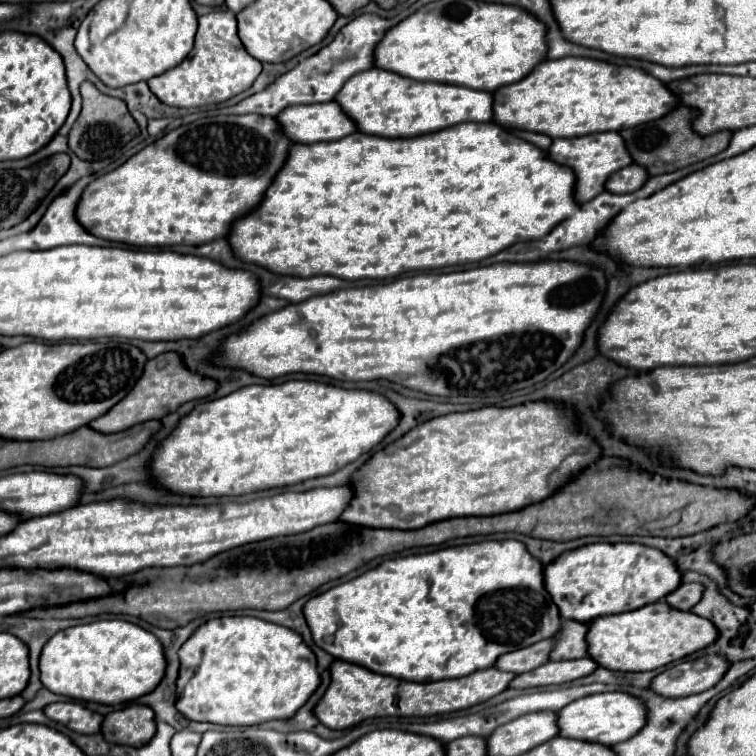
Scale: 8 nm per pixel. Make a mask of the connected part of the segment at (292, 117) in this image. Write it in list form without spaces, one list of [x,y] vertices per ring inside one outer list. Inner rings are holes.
[[[331,103],[317,105],[293,105],[283,109],[277,117],[285,125],[285,133],[299,143],[317,143],[317,141],[337,141],[355,133],[355,123],[345,117],[343,109]]]

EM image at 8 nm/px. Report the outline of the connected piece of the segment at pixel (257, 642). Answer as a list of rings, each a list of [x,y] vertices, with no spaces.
[[[219,617],[219,619],[211,619],[205,625],[201,625],[189,639],[187,643],[179,649],[179,659],[181,659],[181,669],[179,669],[179,679],[177,679],[177,709],[191,721],[209,721],[209,723],[217,723],[217,725],[259,725],[263,721],[271,721],[271,719],[291,719],[305,703],[307,699],[315,693],[315,689],[321,685],[321,677],[317,671],[317,659],[315,653],[309,649],[309,645],[301,639],[301,635],[293,629],[287,629],[283,625],[275,625],[257,617]]]

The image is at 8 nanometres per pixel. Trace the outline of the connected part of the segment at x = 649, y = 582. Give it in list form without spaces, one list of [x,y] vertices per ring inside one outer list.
[[[593,543],[575,551],[567,551],[557,557],[557,561],[549,563],[545,567],[545,585],[553,601],[557,603],[563,619],[589,623],[601,615],[625,613],[665,599],[667,593],[673,593],[681,585],[681,571],[677,569],[677,565],[673,565],[671,557],[653,547],[645,547],[639,543]]]

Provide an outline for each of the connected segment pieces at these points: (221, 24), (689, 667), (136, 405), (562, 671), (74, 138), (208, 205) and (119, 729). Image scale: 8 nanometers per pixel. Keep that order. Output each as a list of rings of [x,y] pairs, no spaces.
[[[227,9],[199,17],[195,47],[187,55],[187,59],[179,63],[175,69],[169,69],[163,75],[149,79],[147,85],[167,105],[201,107],[209,103],[221,103],[239,95],[241,91],[251,87],[251,83],[257,79],[259,73],[261,73],[261,63],[245,51],[237,35],[237,19]]]
[[[705,655],[693,661],[681,661],[655,675],[649,689],[663,697],[685,697],[711,689],[727,671],[729,663],[721,655]]]
[[[161,353],[159,357],[145,363],[141,381],[137,381],[133,391],[129,391],[117,405],[113,405],[113,409],[109,409],[109,413],[105,413],[105,417],[97,417],[97,421],[91,421],[89,427],[97,429],[99,433],[125,431],[137,423],[165,417],[187,401],[209,397],[215,389],[217,389],[215,381],[199,377],[199,375],[191,373],[187,367],[183,367],[183,361],[177,353]]]
[[[591,657],[573,659],[573,661],[547,661],[545,665],[517,675],[509,687],[527,689],[527,687],[545,687],[545,685],[563,685],[581,677],[591,675],[599,665]]]
[[[91,81],[81,83],[81,97],[83,97],[83,109],[79,119],[75,121],[73,129],[69,131],[69,149],[87,161],[97,161],[111,157],[117,153],[123,145],[127,145],[135,135],[139,135],[139,125],[131,117],[127,105],[121,99],[103,95]]]
[[[215,115],[181,125],[147,145],[121,167],[99,175],[87,185],[77,203],[77,221],[87,233],[105,241],[133,247],[203,245],[227,237],[231,221],[255,209],[277,171],[283,167],[291,141],[281,133],[273,117],[263,115]]]
[[[129,705],[121,711],[113,711],[101,725],[101,733],[109,743],[131,747],[147,745],[155,731],[155,715],[147,705]]]

